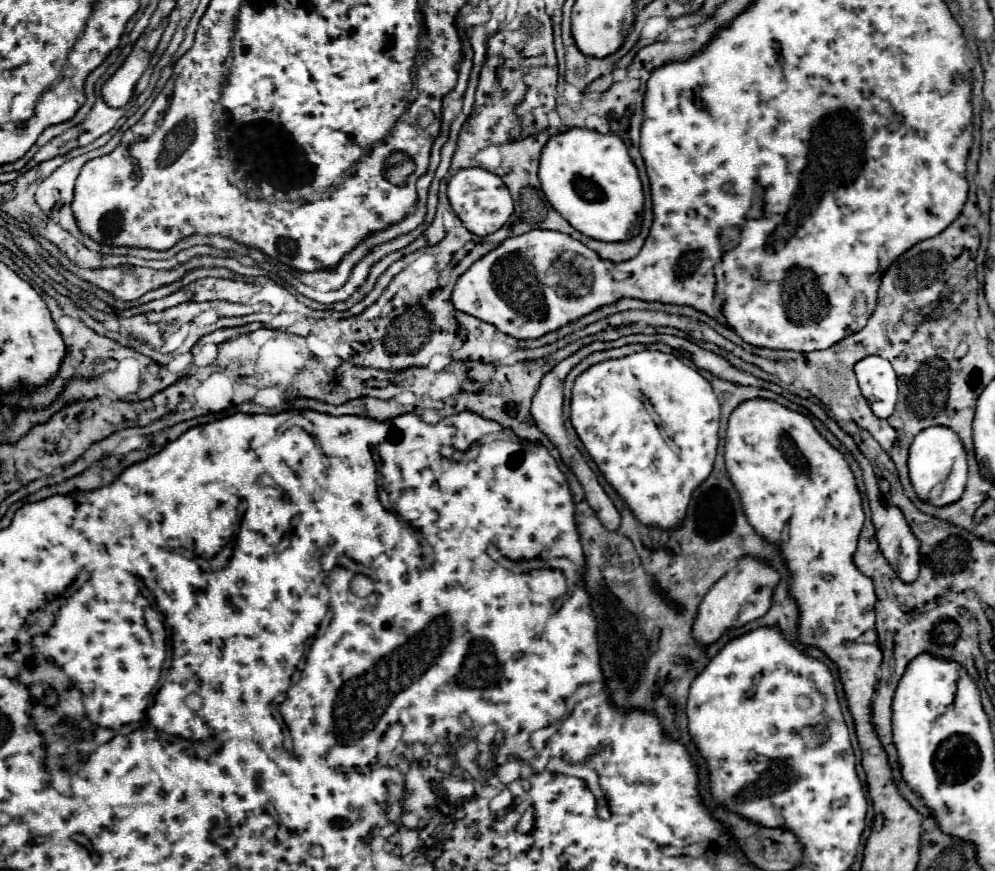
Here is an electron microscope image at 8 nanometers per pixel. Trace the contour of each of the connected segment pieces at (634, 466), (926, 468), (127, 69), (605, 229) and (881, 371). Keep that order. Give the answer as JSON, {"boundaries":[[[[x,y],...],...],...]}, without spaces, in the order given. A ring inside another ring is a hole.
{"boundaries":[[[[657,350],[593,364],[575,378],[571,390],[571,424],[585,450],[639,522],[659,528],[681,524],[691,492],[711,474],[719,442],[719,414],[719,400],[711,384],[677,356]]],[[[931,426],[921,430],[911,444],[909,476],[915,492],[935,506],[945,506],[959,500],[967,482],[967,452],[963,442],[947,426]]],[[[157,12],[155,16],[151,16],[149,26],[145,28],[145,32],[135,42],[133,52],[127,56],[123,66],[105,82],[103,98],[109,106],[119,108],[131,100],[135,84],[141,78],[141,74],[145,72],[145,68],[147,68],[161,36],[163,36],[163,30],[167,28],[167,22],[169,22],[167,16],[169,14],[171,12]]],[[[571,128],[567,132],[553,134],[541,150],[539,182],[547,202],[581,234],[601,242],[623,242],[639,234],[643,212],[643,188],[637,168],[627,152],[627,146],[617,134],[601,134],[587,128]]],[[[867,356],[855,364],[855,376],[859,388],[867,402],[871,404],[873,412],[879,418],[891,416],[897,404],[897,374],[889,360],[881,356]],[[865,378],[865,380],[859,380]]]]}

